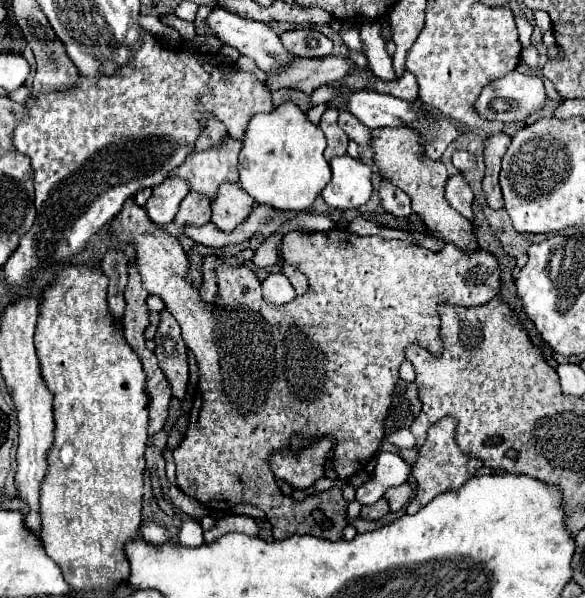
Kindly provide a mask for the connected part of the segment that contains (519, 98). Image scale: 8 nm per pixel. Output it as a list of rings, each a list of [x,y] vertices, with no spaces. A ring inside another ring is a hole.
[[[510,71],[508,75],[494,79],[480,91],[476,99],[476,113],[484,115],[488,121],[502,121],[502,123],[530,123],[536,117],[536,111],[548,101],[542,79],[540,77],[526,77],[518,71]]]

